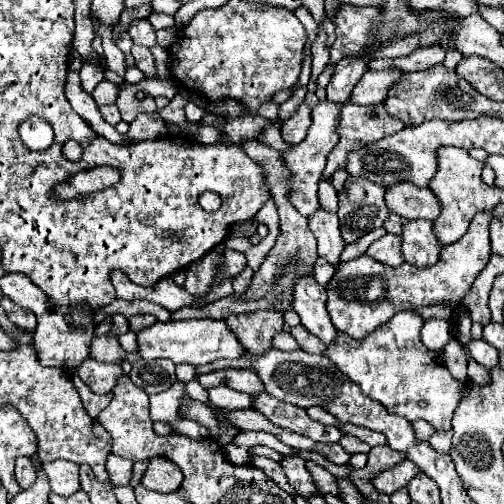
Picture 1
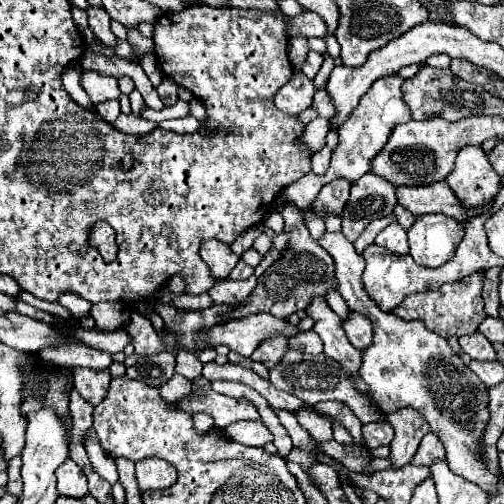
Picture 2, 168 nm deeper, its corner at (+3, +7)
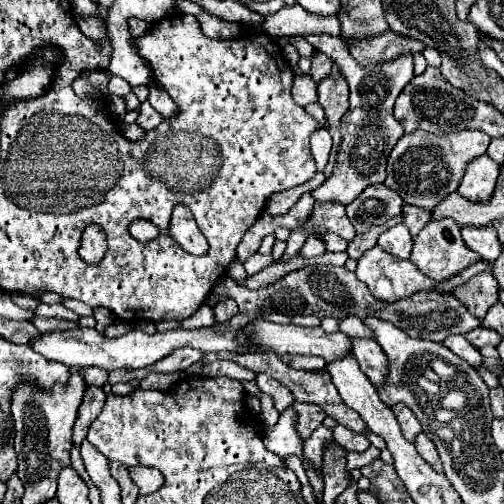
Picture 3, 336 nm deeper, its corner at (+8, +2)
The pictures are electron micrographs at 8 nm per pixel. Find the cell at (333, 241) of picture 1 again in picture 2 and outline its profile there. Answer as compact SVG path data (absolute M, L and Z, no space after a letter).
M325 233L319 245L333 257L335 273L339 281L339 293L351 307L365 315L373 325L373 343L363 351L361 379L371 387L371 397L377 401L383 413L391 413L403 407L417 409L431 425L431 431L443 441L449 469L479 485L485 493L497 493L499 473L487 469L481 457L481 441L489 423L489 389L479 377L463 363L463 359L449 347L449 343L437 333L425 329L421 321L401 321L393 313L385 313L367 295L361 275L365 261L357 255L355 247L345 241L343 233Z

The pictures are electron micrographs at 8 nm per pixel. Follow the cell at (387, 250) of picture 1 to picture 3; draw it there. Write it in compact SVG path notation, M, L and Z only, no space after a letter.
M398 224L390 230L386 230L384 234L380 234L378 244L392 256L406 260L410 258L410 250L412 250L412 236L408 232L408 228L404 224Z

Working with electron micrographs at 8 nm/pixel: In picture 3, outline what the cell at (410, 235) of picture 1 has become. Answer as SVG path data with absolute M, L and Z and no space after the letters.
M442 218L442 220L430 220L428 226L424 226L424 230L418 236L414 236L414 248L412 248L410 260L428 278L446 280L482 258L464 244L464 240L460 236L460 226L452 218Z

